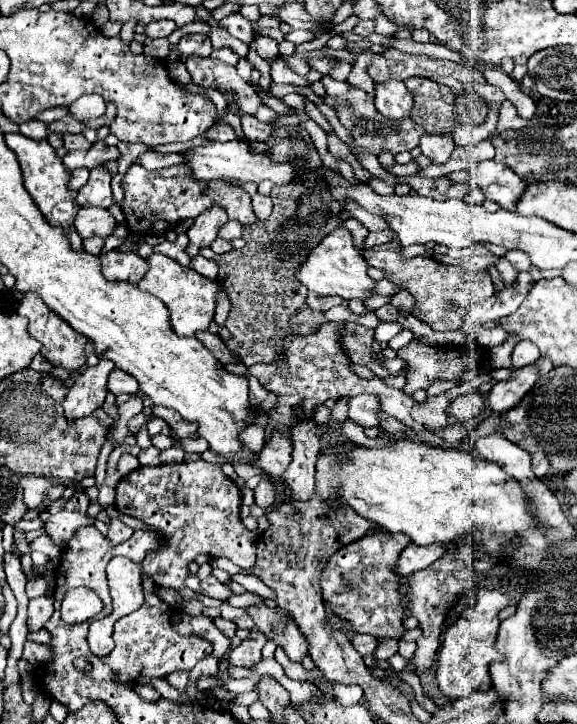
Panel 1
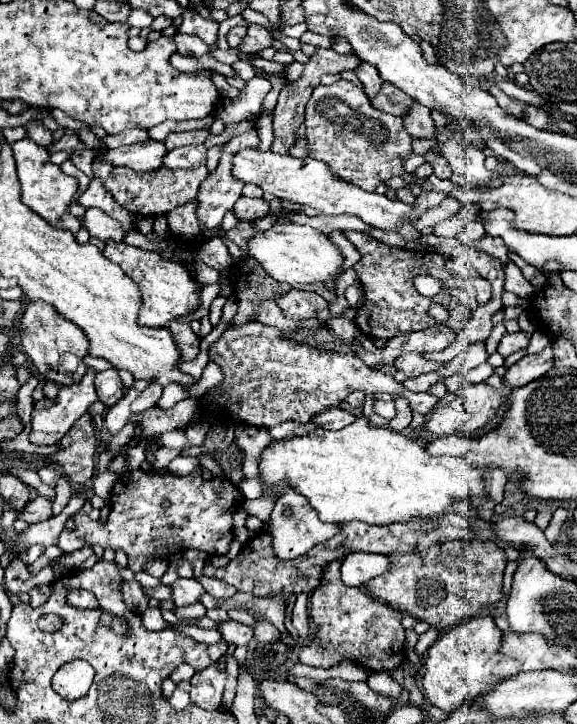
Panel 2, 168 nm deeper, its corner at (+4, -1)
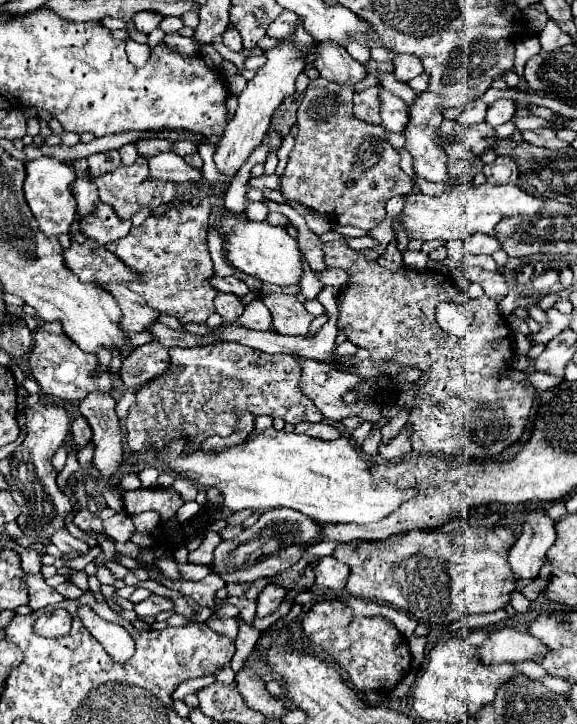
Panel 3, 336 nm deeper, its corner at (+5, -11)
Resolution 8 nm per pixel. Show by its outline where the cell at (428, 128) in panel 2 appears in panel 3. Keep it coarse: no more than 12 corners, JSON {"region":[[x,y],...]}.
{"region":[[380,89],[382,127],[402,133],[406,103]]}

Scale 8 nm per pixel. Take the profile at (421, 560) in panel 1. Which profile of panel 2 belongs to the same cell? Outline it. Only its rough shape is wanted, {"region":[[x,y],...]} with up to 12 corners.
{"region":[[349,553],[341,581],[363,587],[387,573],[391,559],[379,553]]}

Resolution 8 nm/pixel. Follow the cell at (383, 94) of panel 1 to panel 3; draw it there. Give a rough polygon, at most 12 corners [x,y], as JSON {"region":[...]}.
{"region":[[336,41],[316,45],[314,67],[324,79],[354,85],[366,67]]}

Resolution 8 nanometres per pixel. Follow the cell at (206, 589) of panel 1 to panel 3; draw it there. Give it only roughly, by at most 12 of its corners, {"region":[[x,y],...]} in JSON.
{"region":[[150,595],[134,605],[136,615],[158,615],[172,609],[172,601]]}

